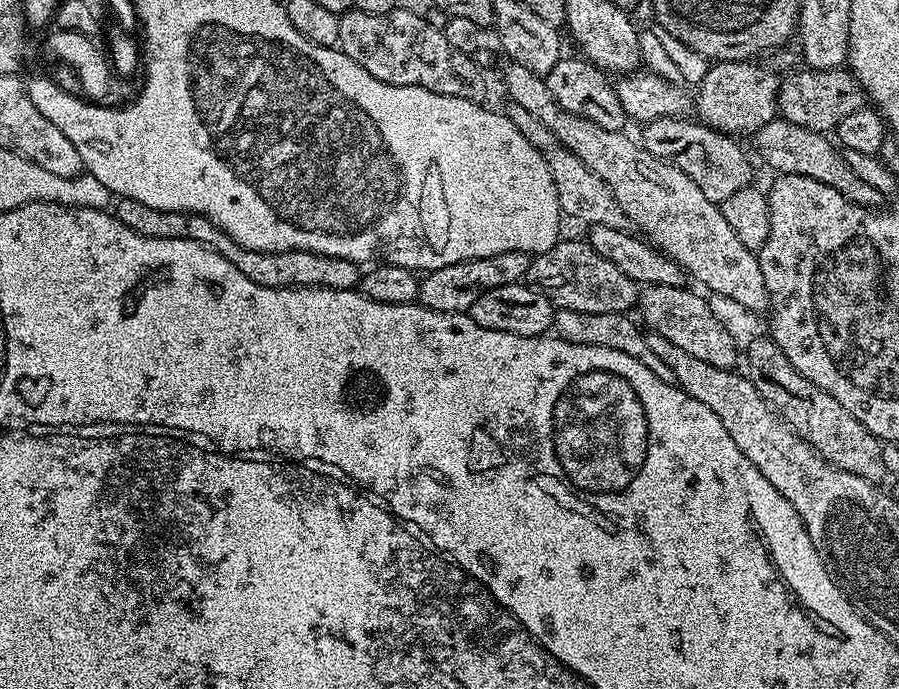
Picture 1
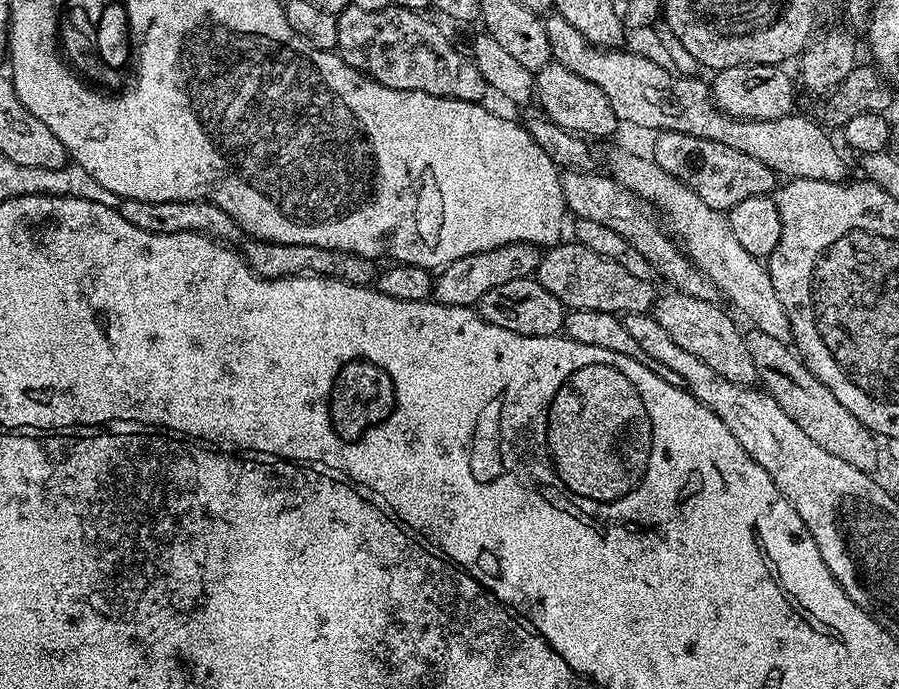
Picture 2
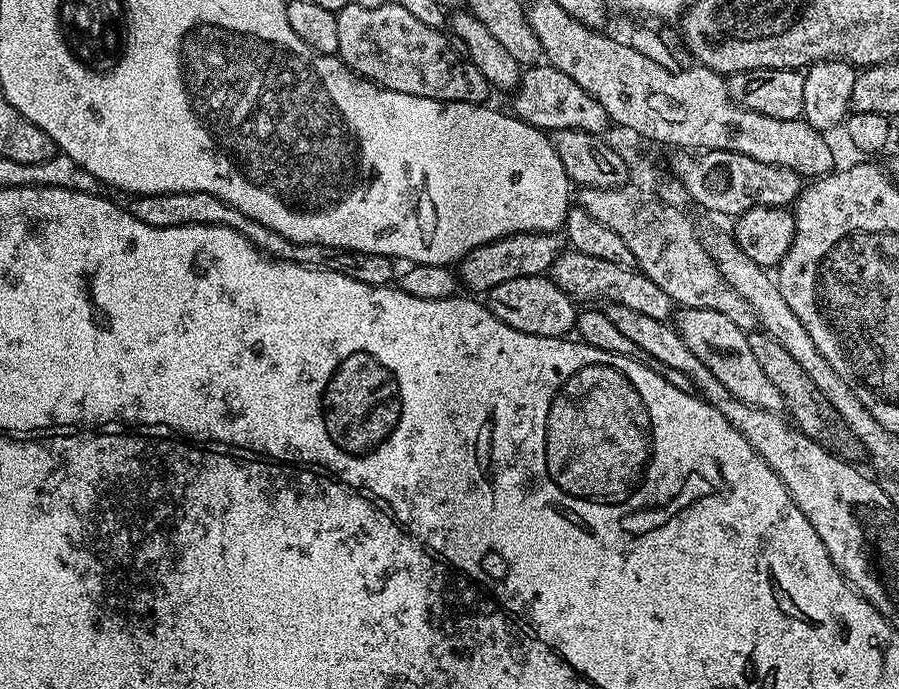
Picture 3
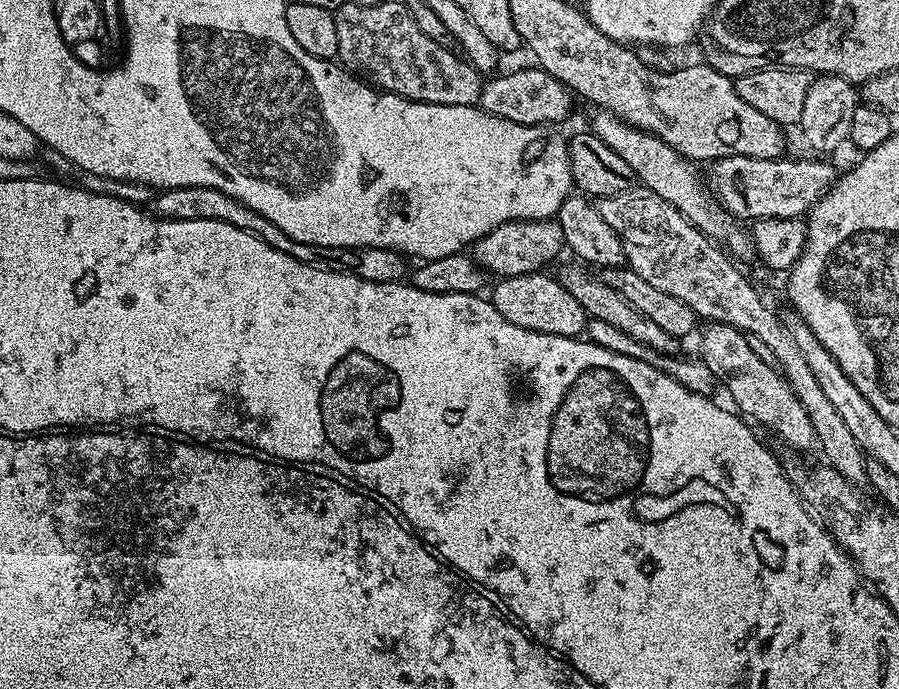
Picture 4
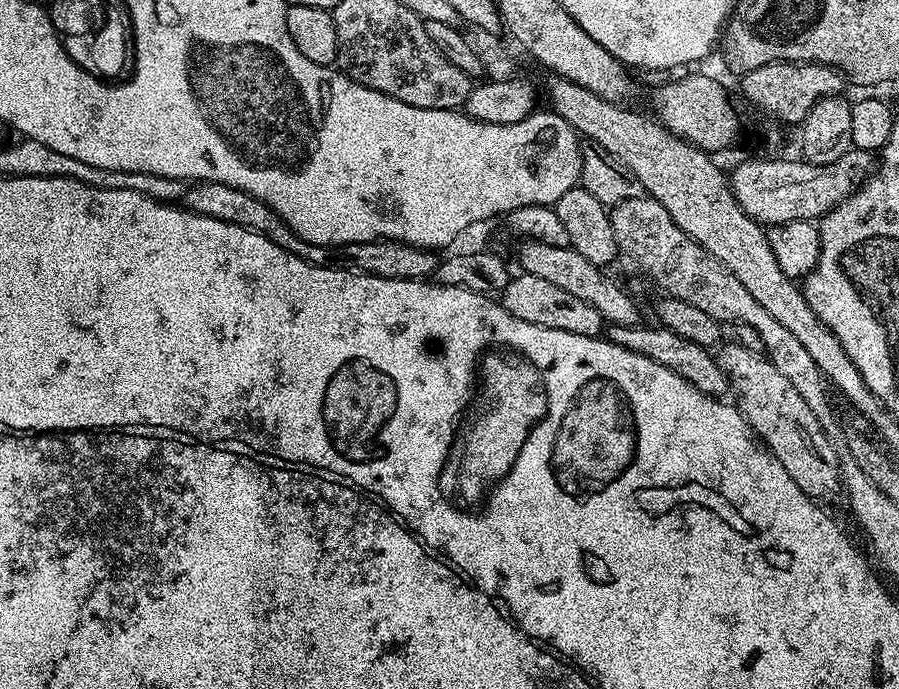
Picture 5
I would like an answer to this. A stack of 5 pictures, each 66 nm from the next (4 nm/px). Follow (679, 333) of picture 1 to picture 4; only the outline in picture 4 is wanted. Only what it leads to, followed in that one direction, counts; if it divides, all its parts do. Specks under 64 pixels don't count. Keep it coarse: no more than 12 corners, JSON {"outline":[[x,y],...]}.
{"outline":[[709,323],[699,359],[749,421],[800,452],[810,414],[745,333]]}

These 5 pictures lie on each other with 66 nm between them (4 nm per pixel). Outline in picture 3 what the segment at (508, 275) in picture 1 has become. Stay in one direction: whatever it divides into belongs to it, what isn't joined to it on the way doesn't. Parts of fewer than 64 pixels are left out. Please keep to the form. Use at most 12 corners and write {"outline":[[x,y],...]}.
{"outline":[[519,232],[467,252],[458,280],[487,294],[545,275],[565,248],[560,232]]}

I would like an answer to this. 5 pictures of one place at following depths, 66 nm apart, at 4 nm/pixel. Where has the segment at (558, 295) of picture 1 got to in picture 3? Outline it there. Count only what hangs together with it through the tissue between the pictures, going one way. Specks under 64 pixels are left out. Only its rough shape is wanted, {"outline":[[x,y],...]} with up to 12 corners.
{"outline":[[565,250],[550,278],[573,302],[671,321],[670,294],[635,267]]}

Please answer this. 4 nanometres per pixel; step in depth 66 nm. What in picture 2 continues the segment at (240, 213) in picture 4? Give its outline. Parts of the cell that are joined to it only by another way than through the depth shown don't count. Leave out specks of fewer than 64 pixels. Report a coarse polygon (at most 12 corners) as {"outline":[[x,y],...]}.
{"outline":[[121,200],[150,234],[200,232],[262,278],[325,276],[375,285],[377,261],[259,240],[208,200]]}

